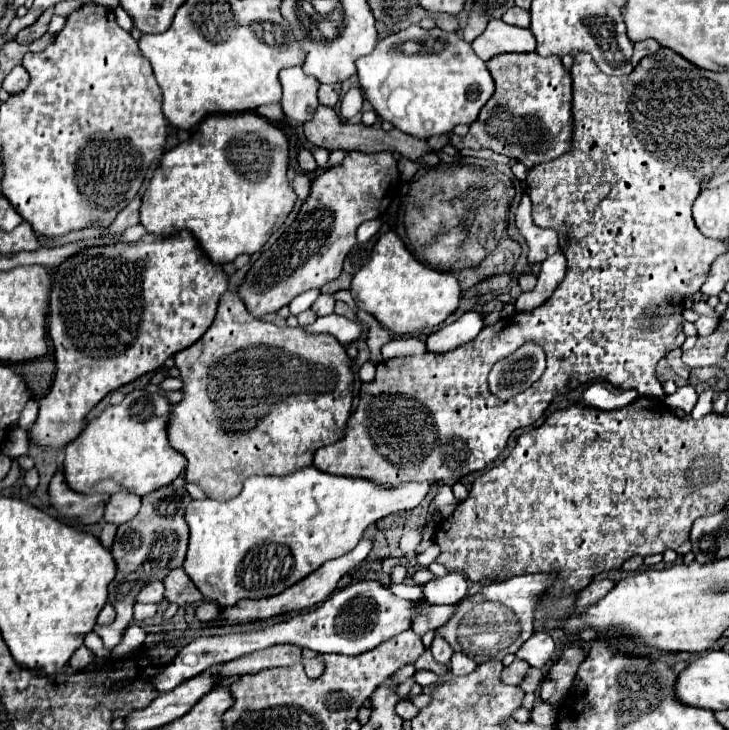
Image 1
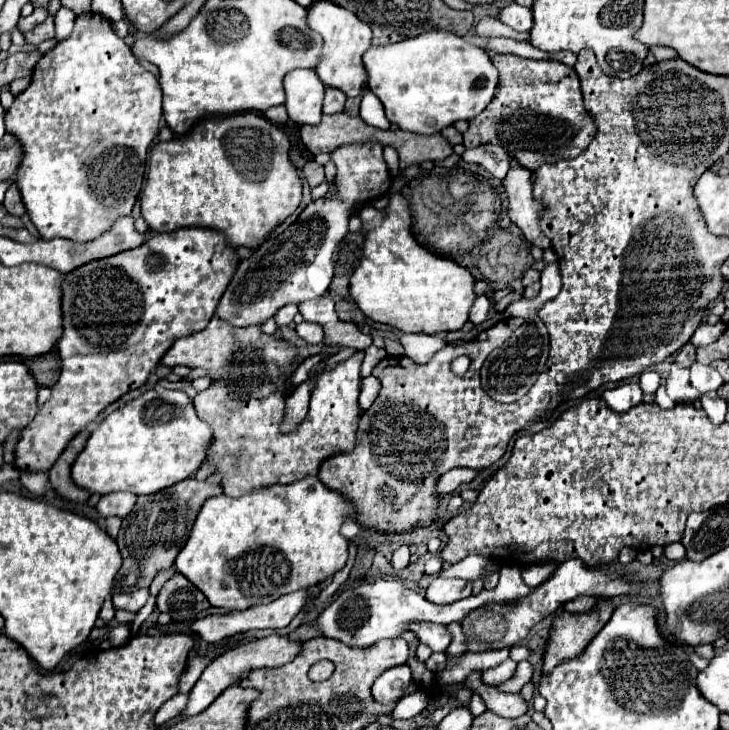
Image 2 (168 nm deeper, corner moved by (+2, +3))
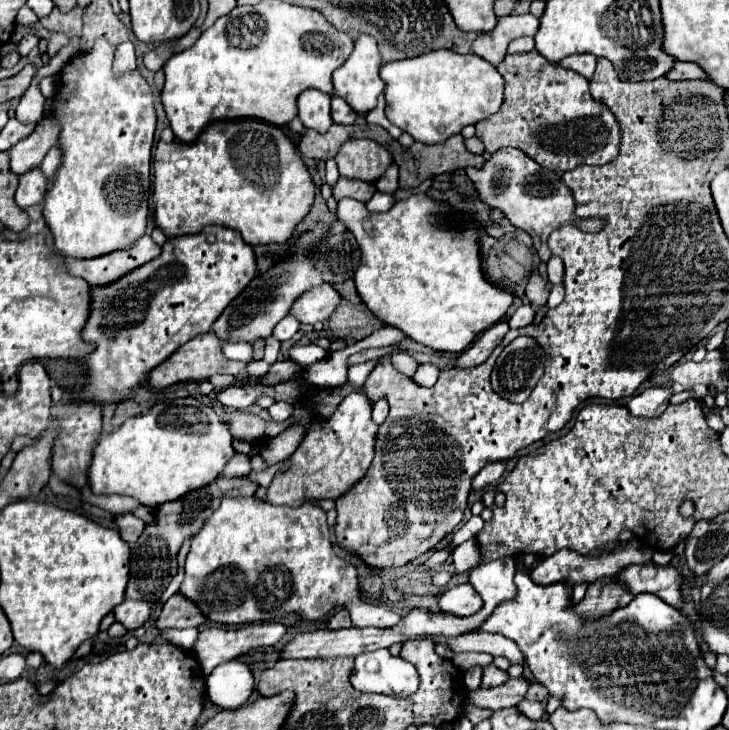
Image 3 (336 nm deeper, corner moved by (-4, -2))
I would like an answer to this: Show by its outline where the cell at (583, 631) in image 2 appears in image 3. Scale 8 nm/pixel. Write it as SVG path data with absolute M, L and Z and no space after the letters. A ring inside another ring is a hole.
M605 577L589 585L585 599L579 605L575 605L573 611L583 619L597 619L613 613L619 607L629 605L631 599L633 597L627 595L623 587L615 587L615 583L611 583L611 579Z

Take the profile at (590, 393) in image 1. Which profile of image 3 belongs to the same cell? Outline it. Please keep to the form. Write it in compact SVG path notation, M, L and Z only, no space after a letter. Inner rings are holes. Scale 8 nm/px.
M649 387L649 389L633 395L629 399L629 403L627 403L627 409L635 417L661 415L667 409L667 405L669 405L671 393L673 391L669 387Z

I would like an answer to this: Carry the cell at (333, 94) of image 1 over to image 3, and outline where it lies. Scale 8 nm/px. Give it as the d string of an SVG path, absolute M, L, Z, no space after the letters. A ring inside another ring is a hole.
M333 95L331 99L331 115L333 115L333 121L341 125L351 125L355 123L355 117L357 117L357 113L337 95Z

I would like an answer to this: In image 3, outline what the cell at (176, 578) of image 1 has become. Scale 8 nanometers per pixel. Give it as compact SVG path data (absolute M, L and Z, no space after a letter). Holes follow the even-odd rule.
M175 593L173 597L167 599L167 603L163 605L163 611L157 619L157 627L165 629L165 627L199 627L207 621L207 617L199 611L197 603L187 599L181 593Z

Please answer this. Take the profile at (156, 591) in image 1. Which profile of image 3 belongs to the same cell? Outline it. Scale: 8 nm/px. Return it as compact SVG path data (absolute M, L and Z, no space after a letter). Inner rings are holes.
M125 599L121 605L117 605L117 607L113 609L113 613L115 613L115 619L117 619L119 623L123 623L125 629L133 631L133 629L141 627L141 625L151 617L151 603Z

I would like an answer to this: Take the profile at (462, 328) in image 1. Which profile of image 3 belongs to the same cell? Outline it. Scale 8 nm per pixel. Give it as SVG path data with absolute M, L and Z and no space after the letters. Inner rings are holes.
M421 363L413 375L415 383L423 385L423 387L431 387L439 377L439 369L433 363Z

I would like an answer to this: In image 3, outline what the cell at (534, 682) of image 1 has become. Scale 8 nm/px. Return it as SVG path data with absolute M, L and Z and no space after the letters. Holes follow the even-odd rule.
M525 677L509 679L507 683L495 687L495 689L477 689L469 693L469 699L477 707L487 707L487 709L505 709L505 707L515 707L527 693L529 681Z

